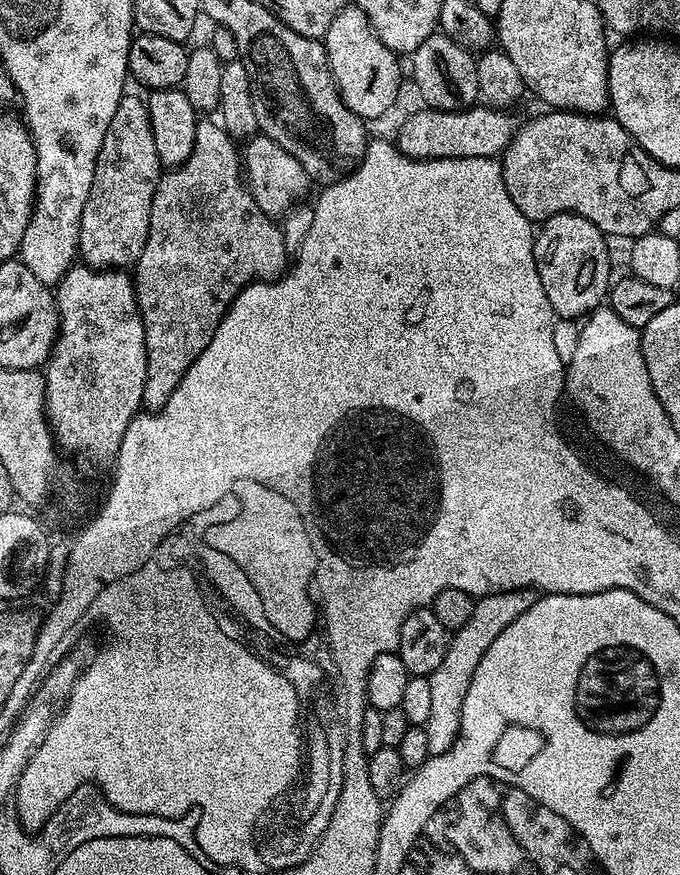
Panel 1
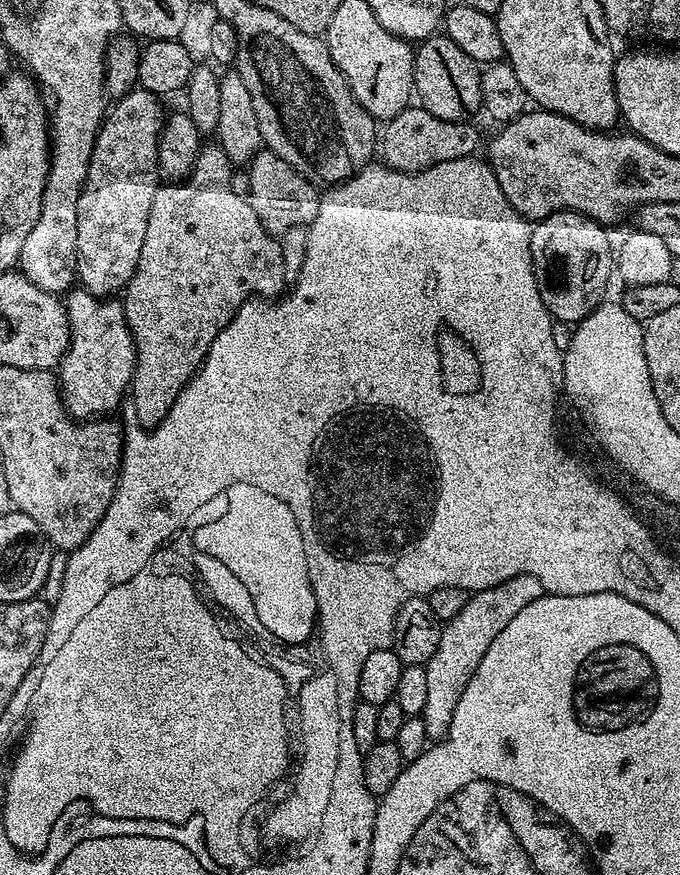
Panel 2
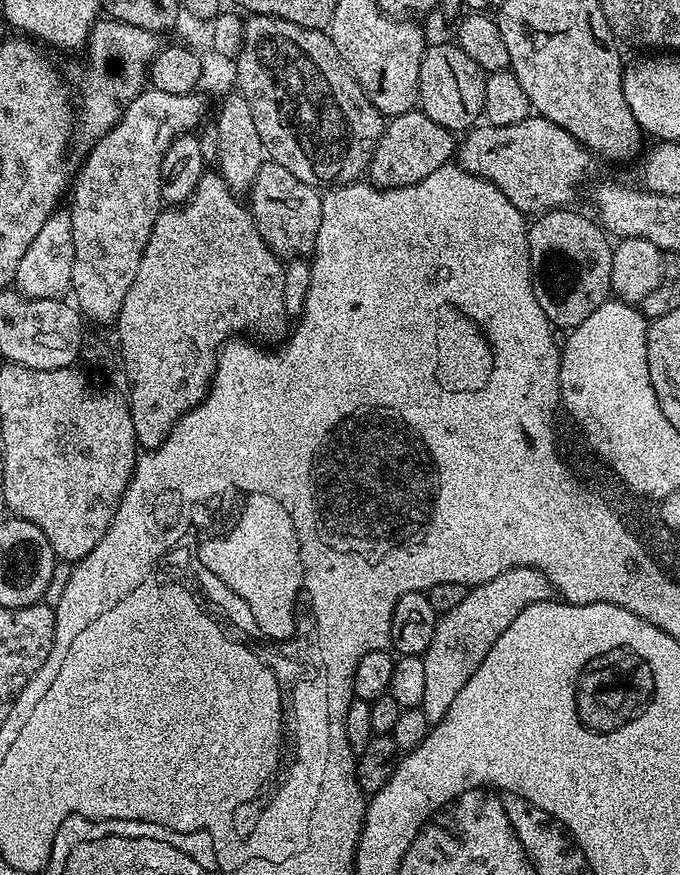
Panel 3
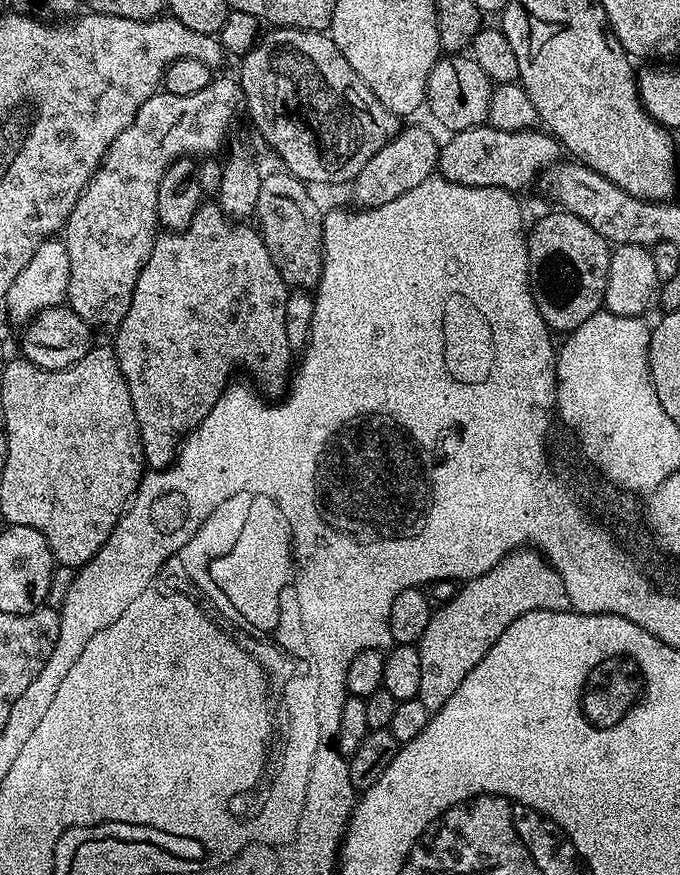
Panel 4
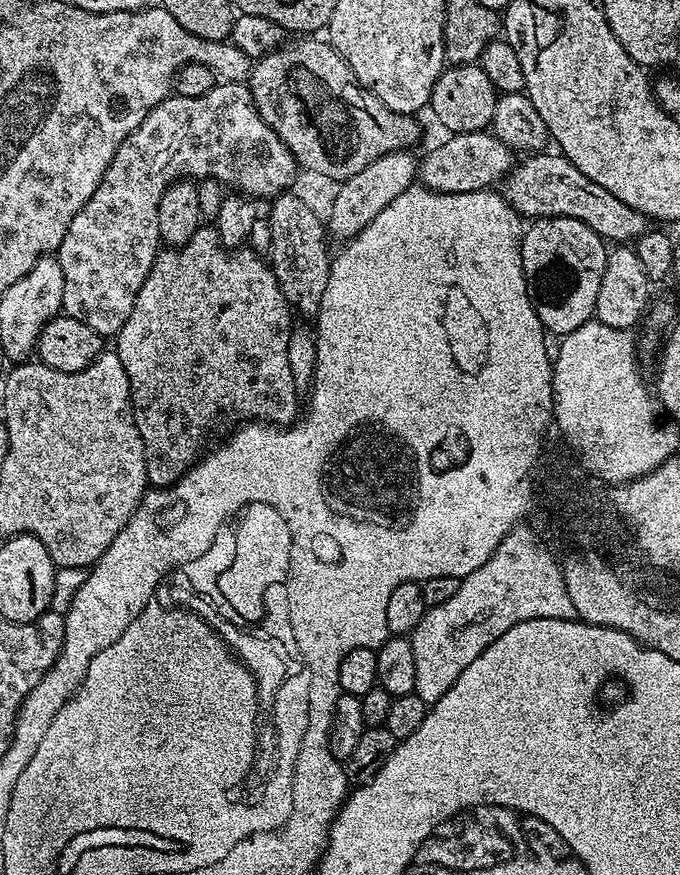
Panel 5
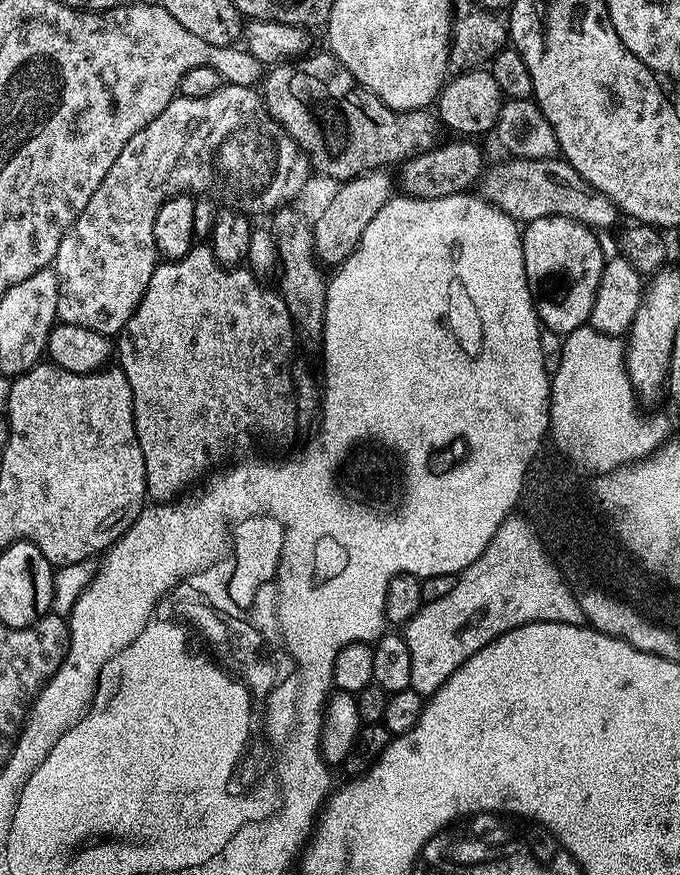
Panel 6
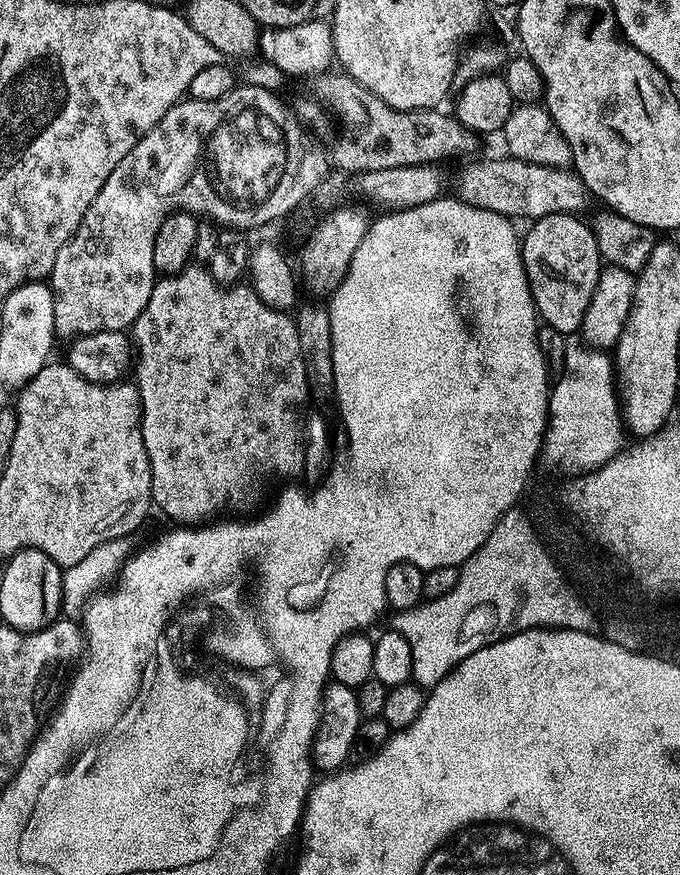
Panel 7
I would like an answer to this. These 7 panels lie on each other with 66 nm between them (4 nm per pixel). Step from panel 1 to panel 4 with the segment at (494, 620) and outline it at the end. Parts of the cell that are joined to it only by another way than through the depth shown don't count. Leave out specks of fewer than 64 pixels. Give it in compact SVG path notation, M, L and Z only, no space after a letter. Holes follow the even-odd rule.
M525 546L511 552L509 556L502 557L498 566L494 566L486 574L467 581L457 591L454 599L433 611L430 622L418 642L420 669L422 670L422 686L418 699L422 702L422 706L426 706L429 713L437 712L448 701L450 694L454 694L454 690L458 690L458 686L462 686L462 678L466 678L466 674L470 674L470 670L474 670L474 666L478 666L478 662L482 662L482 658L488 653L490 646L494 646L494 642L498 642L498 638L502 638L502 630L506 630L506 626L510 626L510 622L522 618L522 614L534 610L567 612L571 607L572 603L566 594L563 578L552 569L551 564L544 559L541 553Z

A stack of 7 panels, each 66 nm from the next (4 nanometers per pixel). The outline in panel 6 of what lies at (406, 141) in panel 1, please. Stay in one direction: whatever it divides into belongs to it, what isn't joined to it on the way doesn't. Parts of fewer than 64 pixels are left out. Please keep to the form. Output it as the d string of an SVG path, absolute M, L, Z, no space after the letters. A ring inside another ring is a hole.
M365 174L355 176L352 180L343 181L340 188L328 200L328 205L320 212L320 217L311 225L312 246L314 256L321 265L332 264L339 266L344 263L344 259L356 249L366 226L386 206L390 198L388 192L388 180L384 174Z

